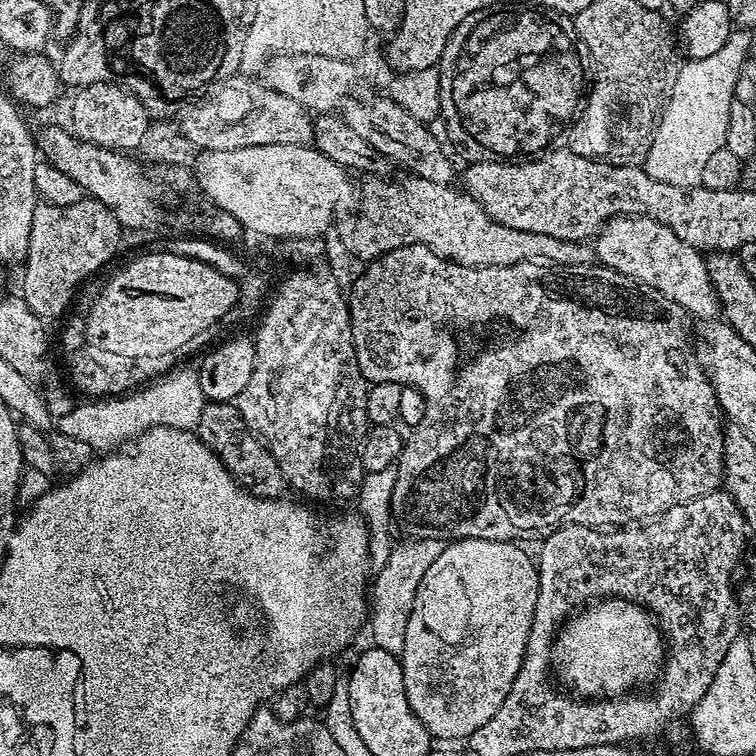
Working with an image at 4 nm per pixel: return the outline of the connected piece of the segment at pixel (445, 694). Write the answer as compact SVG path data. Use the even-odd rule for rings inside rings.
M483 538L455 541L433 562L416 590L408 627L404 629L404 685L416 717L437 741L463 741L490 722L524 665L532 615L538 602L540 573L531 558L514 544Z

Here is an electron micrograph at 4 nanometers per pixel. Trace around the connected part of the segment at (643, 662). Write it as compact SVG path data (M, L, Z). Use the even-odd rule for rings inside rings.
M600 598L564 624L558 636L560 653L555 653L554 660L560 663L560 676L572 684L573 693L581 692L576 694L584 698L619 698L631 693L635 684L655 681L661 675L666 648L664 652L660 634L652 612L639 603L625 598Z

